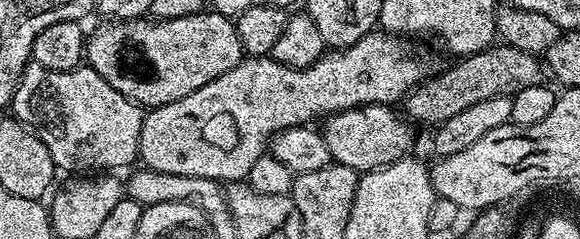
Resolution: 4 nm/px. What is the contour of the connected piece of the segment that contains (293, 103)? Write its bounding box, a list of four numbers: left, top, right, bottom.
[139,32,438,184]

